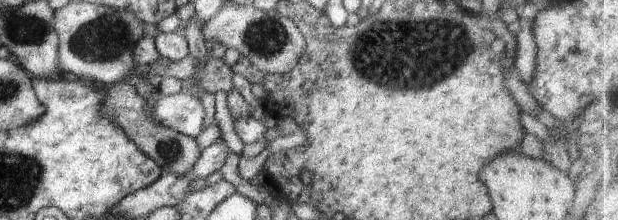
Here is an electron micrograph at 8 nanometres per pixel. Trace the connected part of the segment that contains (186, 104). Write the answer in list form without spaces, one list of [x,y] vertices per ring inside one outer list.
[[[188,92],[159,95],[151,102],[150,109],[158,123],[186,137],[195,138],[204,127],[204,105],[197,96]]]

